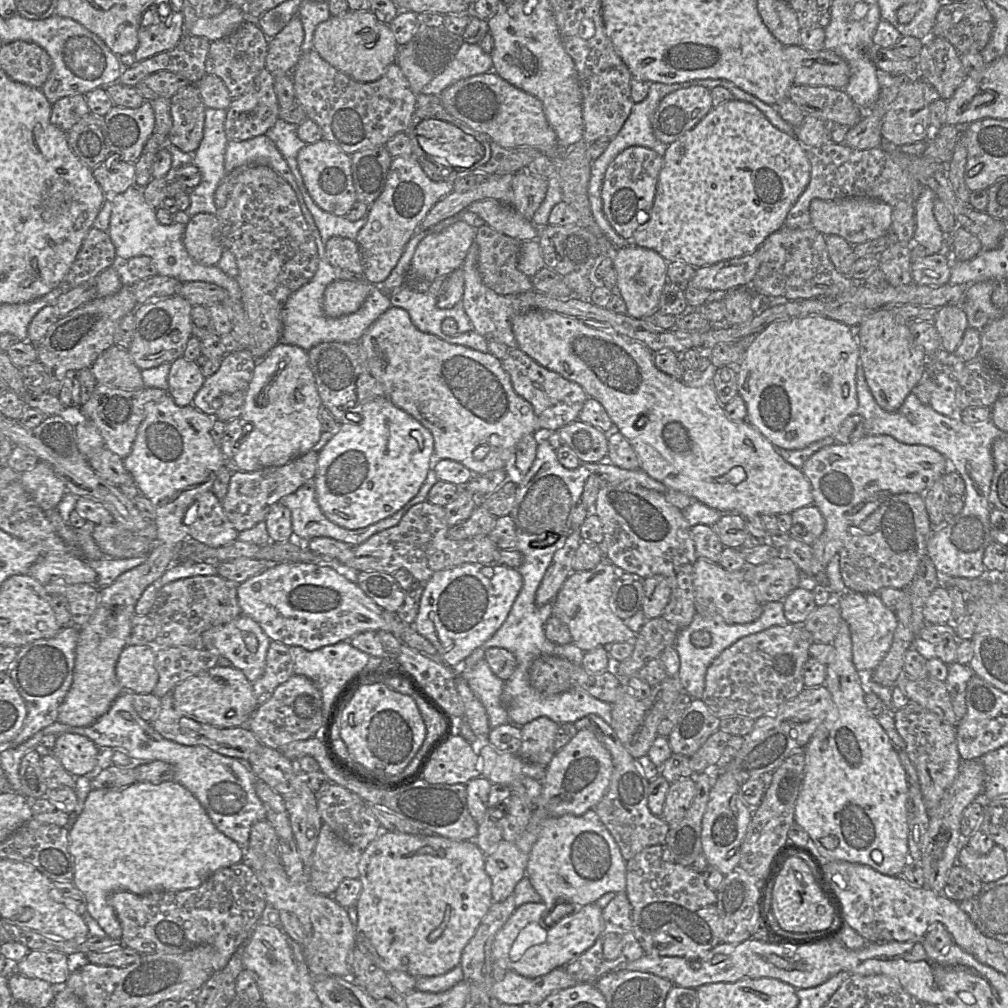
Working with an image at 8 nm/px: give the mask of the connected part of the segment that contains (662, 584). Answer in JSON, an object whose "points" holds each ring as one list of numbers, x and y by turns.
{"points":[[654,575,644,579,644,598,641,610,646,620,658,618,664,612,671,596,666,577]]}

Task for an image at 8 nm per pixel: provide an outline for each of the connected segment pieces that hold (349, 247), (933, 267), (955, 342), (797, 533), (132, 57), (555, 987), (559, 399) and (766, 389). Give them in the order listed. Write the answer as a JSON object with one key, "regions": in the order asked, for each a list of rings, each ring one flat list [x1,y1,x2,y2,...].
{"regions":[[[332,236,325,243,325,254,332,266,363,276,362,257,355,240]],[[936,253,912,261,911,276,918,285,942,286,948,283,950,269,947,256]],[[946,305,938,308,934,325,941,338,941,347,952,353,961,342,968,321,960,305]],[[814,504,793,511,791,516,791,537,808,545,815,543,825,529,825,520]],[[151,5,149,10,157,11,154,18,154,31,147,32,146,27,140,26,138,46,128,54,119,56,124,68,131,67,156,54,173,49,184,35,184,15,181,12,160,16,158,5]],[[556,968,536,978,526,978,506,971,501,981,493,982,491,992,501,1004,539,1004,549,995,578,984,565,970]],[[518,347,509,349,506,357,501,360,501,365,510,377,514,391,531,404,537,418,538,430,558,431,578,419,578,415,588,398,578,384,539,365]],[[810,315,777,320,750,339,741,362,736,366,738,394,747,407,746,420,775,447,797,450,833,437,844,420,855,414,858,399,856,370,859,345,855,329,834,319]]]}

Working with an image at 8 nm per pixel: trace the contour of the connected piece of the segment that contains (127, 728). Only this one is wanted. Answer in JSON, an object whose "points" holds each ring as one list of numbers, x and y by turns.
{"points":[[124,691,116,698,109,711,90,726,74,727,55,721,41,731,43,736,50,733,86,736,99,748,121,749,135,763,160,760,173,765,173,780,188,789,198,799,216,828,243,849,248,845,251,827,266,819,265,808,255,792,256,776,246,763,224,756,206,746,182,745,164,738,149,722,139,717,133,706,133,692]]}

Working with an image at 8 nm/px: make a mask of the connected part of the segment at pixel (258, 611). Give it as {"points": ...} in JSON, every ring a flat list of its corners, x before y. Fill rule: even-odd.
{"points":[[278,563,238,584,242,613,259,624,271,641,314,651,365,631,386,631,400,639,403,621,381,608,345,573,314,563]]}

